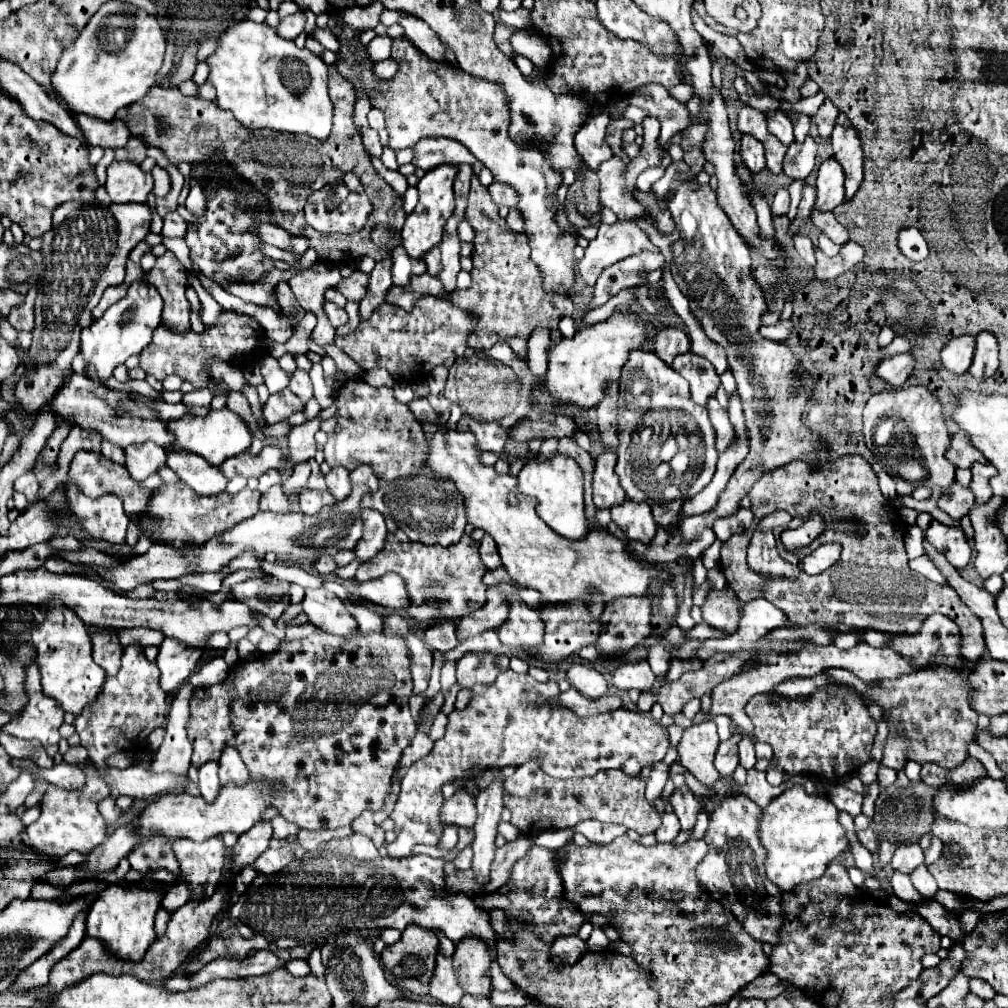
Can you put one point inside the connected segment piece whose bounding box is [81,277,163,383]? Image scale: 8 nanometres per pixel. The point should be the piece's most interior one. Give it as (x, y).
(126, 329)

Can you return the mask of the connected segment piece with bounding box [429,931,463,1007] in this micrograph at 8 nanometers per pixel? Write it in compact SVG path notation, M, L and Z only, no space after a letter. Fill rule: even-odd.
M435 931L435 935L439 939L439 947L437 947L437 965L429 981L429 995L447 1007L455 1007L459 1005L459 999L463 997L461 985L457 983L457 977L451 965L455 943L447 939L441 931Z

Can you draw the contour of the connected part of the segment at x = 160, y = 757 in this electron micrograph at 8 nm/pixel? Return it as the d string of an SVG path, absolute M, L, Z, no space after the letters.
M183 685L173 699L171 713L167 717L167 733L161 747L151 757L153 773L177 773L185 775L191 765L191 743L185 735L185 727L189 721L189 695L193 693L191 685Z

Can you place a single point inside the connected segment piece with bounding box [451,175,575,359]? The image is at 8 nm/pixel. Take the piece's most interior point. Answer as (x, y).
(506, 295)

